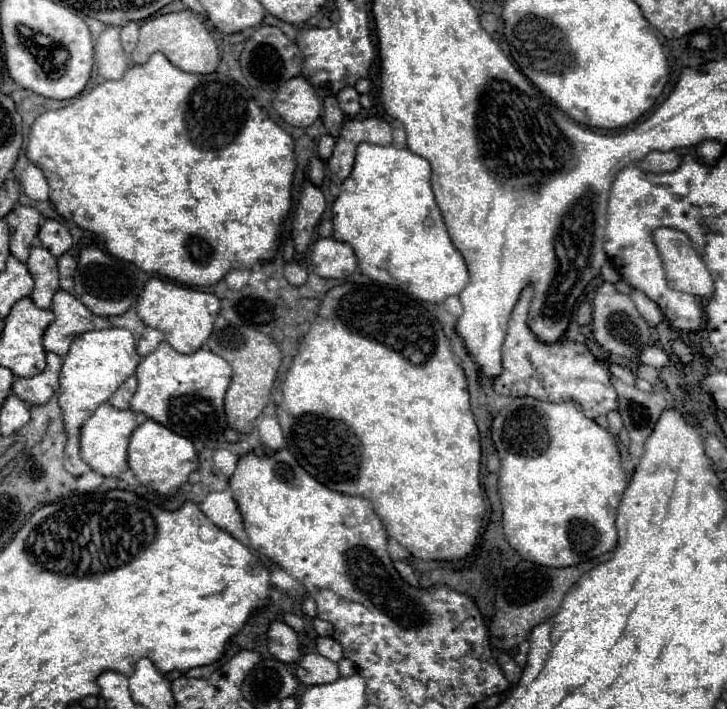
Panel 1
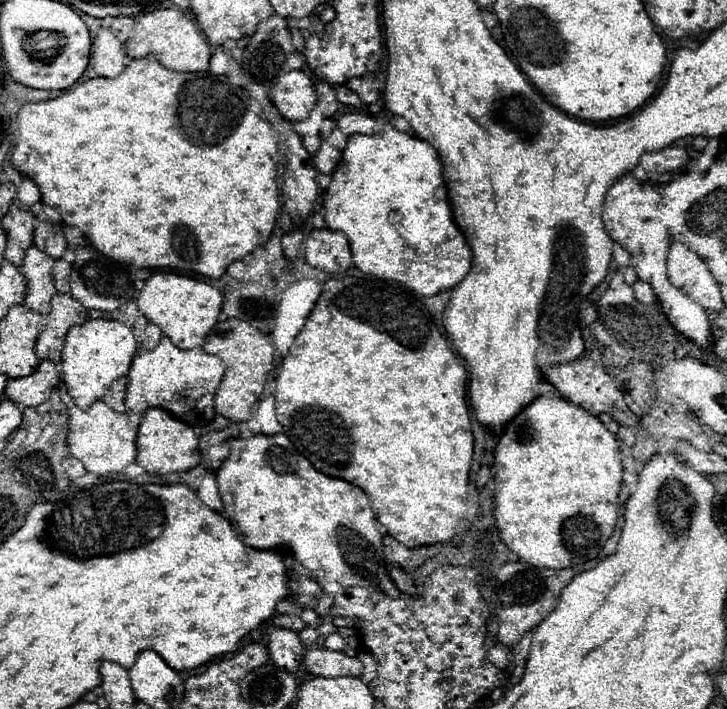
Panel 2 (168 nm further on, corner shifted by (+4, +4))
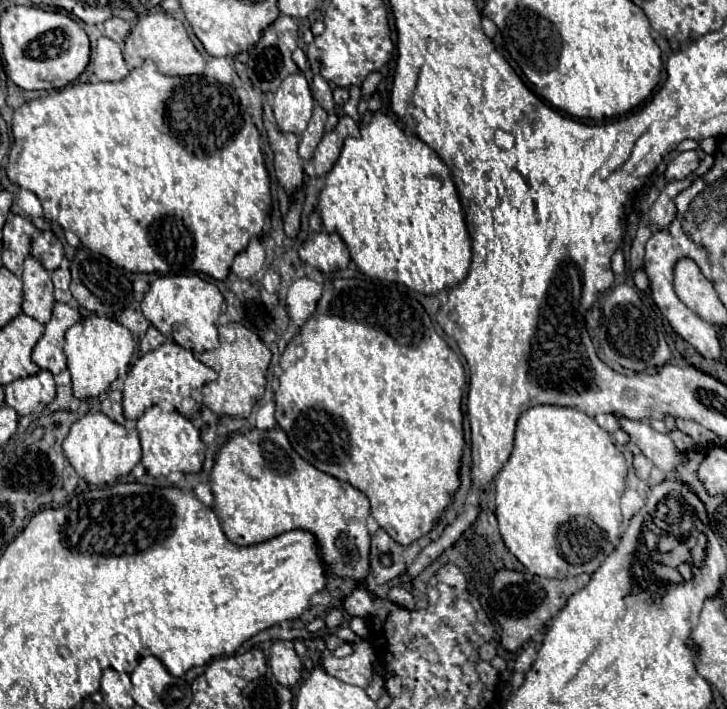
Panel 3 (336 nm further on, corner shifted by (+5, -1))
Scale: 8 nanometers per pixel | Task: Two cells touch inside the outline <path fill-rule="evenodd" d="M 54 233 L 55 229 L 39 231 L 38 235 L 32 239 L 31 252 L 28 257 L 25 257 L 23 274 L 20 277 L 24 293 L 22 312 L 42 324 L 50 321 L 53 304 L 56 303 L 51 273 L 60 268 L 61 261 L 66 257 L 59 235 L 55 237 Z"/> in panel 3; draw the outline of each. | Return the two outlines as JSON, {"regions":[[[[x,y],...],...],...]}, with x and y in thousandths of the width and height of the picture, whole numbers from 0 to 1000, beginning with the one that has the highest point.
{"regions":[[[[76,323],[54,326],[52,331],[44,337],[44,348],[41,360],[54,365],[62,379],[70,385],[83,378],[84,368],[89,364],[87,354],[88,347],[81,331],[73,331]]],[[[40,358],[34,362],[28,394],[33,413],[30,440],[54,456],[65,457],[70,450],[73,429],[77,427],[70,384],[59,377],[54,365]]]]}

